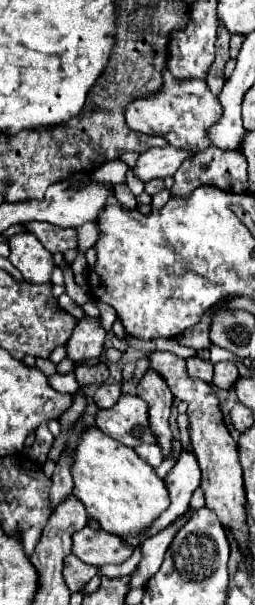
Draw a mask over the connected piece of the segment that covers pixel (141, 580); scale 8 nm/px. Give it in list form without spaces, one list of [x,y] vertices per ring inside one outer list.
[[[189,510],[187,514],[183,514],[181,518],[177,518],[165,532],[149,538],[147,542],[143,542],[143,560],[139,562],[137,570],[133,572],[133,578],[131,578],[131,588],[143,588],[145,582],[159,570],[161,562],[163,562],[163,556],[165,556],[165,550],[169,548],[175,532],[179,532],[179,528],[183,526],[183,522],[189,520],[189,516],[193,514],[193,510]]]

